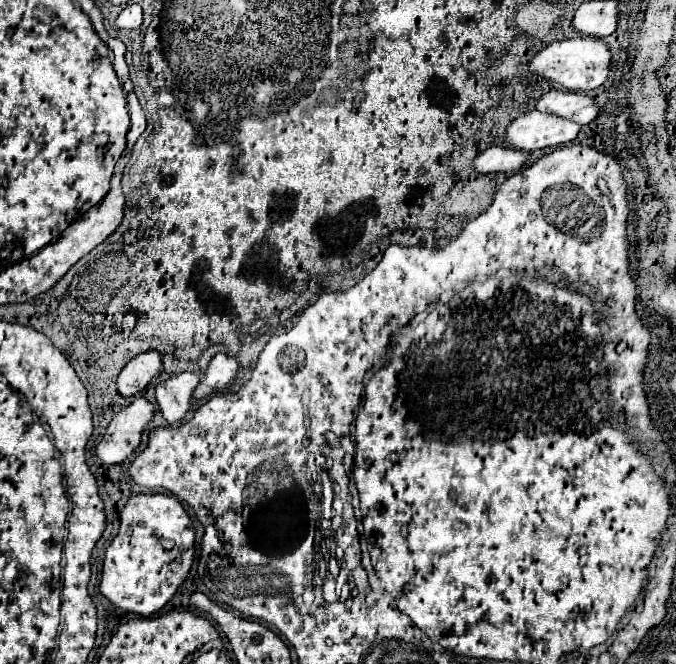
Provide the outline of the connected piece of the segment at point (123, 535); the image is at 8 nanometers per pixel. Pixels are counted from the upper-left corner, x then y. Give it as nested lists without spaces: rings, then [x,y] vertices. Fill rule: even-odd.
[[[164,493],[132,495],[120,513],[120,531],[106,551],[100,593],[128,613],[142,617],[158,613],[192,569],[194,541],[192,519],[176,497]]]

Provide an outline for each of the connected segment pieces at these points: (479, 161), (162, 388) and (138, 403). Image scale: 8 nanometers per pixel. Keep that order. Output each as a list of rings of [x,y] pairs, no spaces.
[[[490,147],[484,153],[480,153],[472,165],[478,173],[516,173],[520,171],[528,159],[530,159],[530,151],[522,151],[522,149],[512,149],[512,147]]]
[[[180,373],[156,383],[156,401],[164,419],[174,425],[184,421],[190,405],[192,405],[192,389],[200,381],[194,373]]]
[[[142,395],[136,397],[132,405],[120,409],[96,447],[100,461],[106,465],[120,465],[130,459],[140,447],[142,433],[148,429],[154,413],[154,407]]]

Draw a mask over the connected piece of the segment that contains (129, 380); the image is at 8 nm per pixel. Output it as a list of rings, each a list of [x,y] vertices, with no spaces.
[[[158,351],[140,353],[118,375],[118,393],[122,397],[140,395],[162,373],[162,357]]]

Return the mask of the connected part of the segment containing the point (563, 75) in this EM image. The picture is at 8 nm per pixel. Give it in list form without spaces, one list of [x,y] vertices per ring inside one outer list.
[[[576,37],[552,43],[528,63],[530,71],[540,73],[548,81],[554,81],[556,87],[566,91],[592,91],[604,85],[610,67],[612,67],[610,45],[604,43],[602,39],[590,39],[590,37]]]

